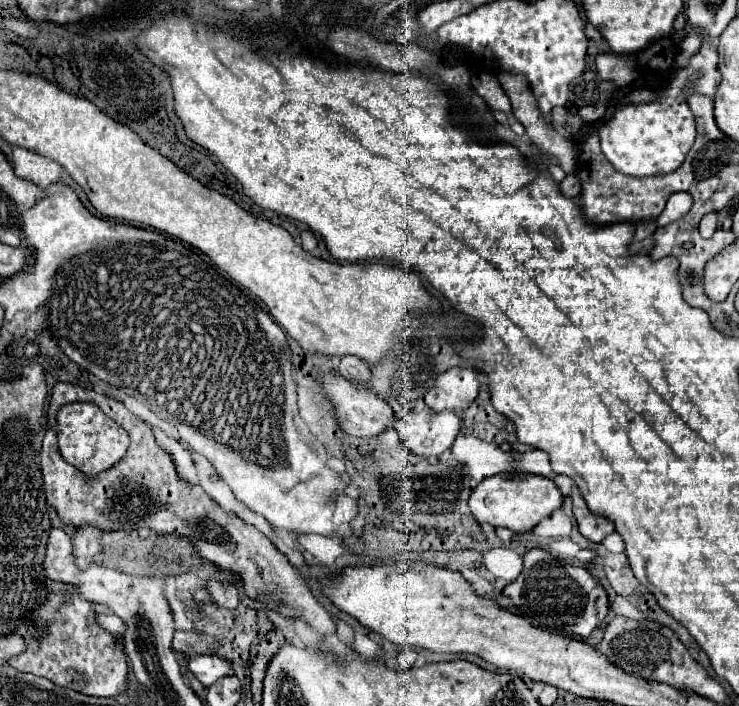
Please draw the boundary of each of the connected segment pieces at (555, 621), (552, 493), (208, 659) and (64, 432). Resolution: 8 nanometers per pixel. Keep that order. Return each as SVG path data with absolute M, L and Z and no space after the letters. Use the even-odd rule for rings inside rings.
M539 547L523 555L523 571L503 589L503 595L535 627L569 637L589 637L609 611L607 591L585 567L557 559L547 549Z
M493 475L483 479L469 497L471 513L479 523L489 523L493 527L507 527L513 533L531 531L541 519L549 517L563 503L563 495L557 485L541 475Z
M195 655L189 659L187 667L205 687L209 687L213 681L217 681L221 677L233 675L229 661L223 657L217 657L217 655Z
M75 401L63 405L55 413L55 433L57 433L57 447L61 457L67 463L81 463L79 469L85 477L95 479L97 473L111 469L119 463L129 447L129 435L123 427L119 427L111 417L107 417L95 403Z

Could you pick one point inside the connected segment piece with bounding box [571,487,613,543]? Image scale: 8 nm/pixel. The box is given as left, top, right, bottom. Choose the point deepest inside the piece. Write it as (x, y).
(594, 528)

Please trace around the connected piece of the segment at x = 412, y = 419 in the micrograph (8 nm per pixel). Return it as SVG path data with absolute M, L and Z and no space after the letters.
M423 407L419 411L407 411L401 419L395 419L393 427L401 437L401 443L411 453L439 457L453 445L461 419L453 411L441 411L441 415L437 415Z

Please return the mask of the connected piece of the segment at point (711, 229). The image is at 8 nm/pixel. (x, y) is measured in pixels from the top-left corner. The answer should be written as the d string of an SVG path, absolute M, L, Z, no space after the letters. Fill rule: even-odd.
M711 211L709 215L705 215L705 217L701 219L701 223L699 223L699 233L701 233L703 239L707 239L707 237L713 235L715 231L717 231L717 213Z

